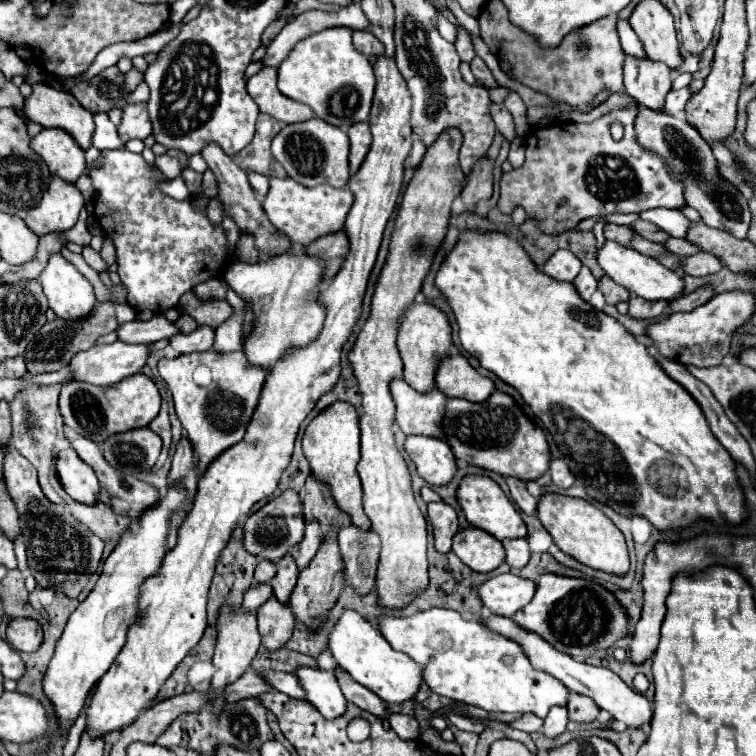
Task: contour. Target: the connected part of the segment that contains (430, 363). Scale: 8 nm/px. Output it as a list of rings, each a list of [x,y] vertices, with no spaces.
[[[414,303],[406,309],[406,313],[400,319],[400,331],[398,331],[398,349],[404,361],[404,381],[424,393],[424,391],[432,391],[434,381],[436,381],[436,371],[442,359],[446,359],[450,355],[450,347],[452,347],[452,333],[450,333],[450,323],[446,319],[446,315],[430,305],[430,303]]]

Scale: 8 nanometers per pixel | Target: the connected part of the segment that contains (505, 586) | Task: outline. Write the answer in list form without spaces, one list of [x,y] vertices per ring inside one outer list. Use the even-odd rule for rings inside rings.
[[[512,573],[496,575],[480,585],[482,603],[494,613],[502,617],[512,617],[524,605],[532,601],[536,593],[536,583],[530,579],[522,579]]]

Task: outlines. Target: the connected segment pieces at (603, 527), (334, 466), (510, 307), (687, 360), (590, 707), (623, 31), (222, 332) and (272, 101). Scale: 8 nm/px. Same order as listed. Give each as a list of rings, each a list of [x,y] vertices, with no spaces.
[[[548,493],[540,495],[538,499],[538,509],[536,517],[544,525],[544,529],[552,535],[554,543],[574,559],[578,559],[582,565],[602,569],[614,575],[624,575],[630,567],[628,561],[628,549],[624,535],[620,529],[590,501],[578,499],[578,497],[568,497],[560,493]]]
[[[334,403],[332,407],[320,411],[304,431],[302,437],[304,455],[310,461],[310,469],[318,481],[330,485],[332,497],[342,511],[352,517],[352,523],[370,529],[368,517],[362,507],[362,483],[356,471],[360,459],[360,431],[358,431],[358,411],[352,403]]]
[[[464,229],[464,231],[460,231],[458,241],[452,247],[452,251],[444,257],[434,283],[440,289],[440,293],[446,297],[450,309],[454,311],[462,347],[472,357],[476,357],[484,369],[496,373],[504,383],[512,385],[522,395],[522,399],[532,407],[534,415],[550,431],[556,445],[568,457],[570,469],[576,475],[576,483],[582,483],[586,487],[586,493],[592,499],[610,505],[620,515],[644,515],[660,531],[686,527],[688,523],[692,523],[700,517],[714,519],[718,523],[722,523],[720,519],[724,519],[728,523],[740,523],[746,517],[742,487],[740,487],[738,477],[734,473],[734,459],[728,455],[728,451],[724,451],[724,447],[720,447],[720,443],[716,443],[716,437],[712,435],[712,431],[708,431],[706,417],[700,411],[700,405],[692,399],[692,395],[688,395],[688,391],[684,391],[684,387],[680,387],[674,379],[668,379],[668,375],[656,363],[656,359],[652,355],[648,355],[648,349],[642,343],[638,343],[634,339],[634,335],[628,333],[614,317],[606,315],[604,311],[596,311],[588,301],[584,301],[580,297],[580,293],[576,291],[576,287],[572,283],[566,283],[566,281],[560,283],[560,281],[552,279],[550,275],[544,275],[544,271],[540,271],[536,267],[536,263],[526,253],[526,249],[522,247],[520,241],[516,241],[514,237],[500,233],[500,231]]]
[[[728,291],[714,295],[708,303],[696,307],[688,313],[672,313],[658,323],[646,327],[646,335],[652,341],[652,347],[658,349],[666,359],[674,359],[682,365],[696,367],[714,367],[720,365],[724,355],[730,349],[730,339],[736,327],[740,327],[750,315],[754,307],[754,295],[744,291]]]
[[[570,693],[568,697],[568,713],[572,721],[594,721],[600,715],[600,707],[592,703],[592,699],[584,695]]]
[[[618,19],[616,23],[618,23],[618,35],[620,35],[620,41],[622,41],[622,49],[624,49],[628,55],[644,57],[642,43],[640,43],[638,35],[634,33],[634,29],[630,27],[628,19]]]
[[[227,286],[226,300],[234,309],[233,315],[216,328],[212,349],[218,353],[228,353],[243,348],[242,324],[245,304],[238,295]]]
[[[262,67],[262,71],[252,75],[248,79],[248,93],[254,97],[262,113],[268,113],[282,123],[300,123],[314,117],[314,111],[308,105],[288,99],[278,91],[274,67]]]

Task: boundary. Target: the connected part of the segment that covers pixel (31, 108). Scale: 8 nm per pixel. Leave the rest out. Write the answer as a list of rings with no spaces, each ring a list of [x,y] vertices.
[[[36,83],[32,85],[32,95],[24,101],[24,115],[42,127],[60,127],[68,131],[80,147],[90,147],[94,131],[92,113],[84,111],[72,93],[58,91],[48,83]]]

